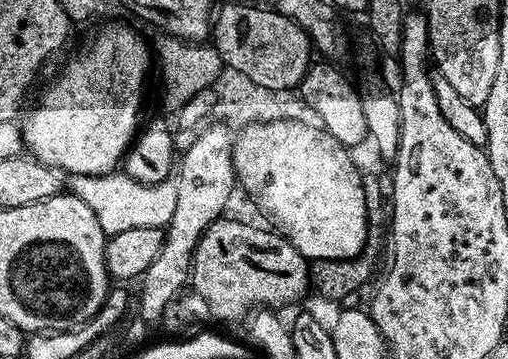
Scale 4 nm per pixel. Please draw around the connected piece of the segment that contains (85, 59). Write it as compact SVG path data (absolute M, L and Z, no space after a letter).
M111 21L103 25L91 37L91 42L79 53L76 61L67 61L63 70L47 85L39 102L21 121L23 144L26 152L43 165L62 169L67 175L105 175L114 173L126 158L141 129L139 112L143 109L143 88L147 76L153 73L153 49L131 25Z

